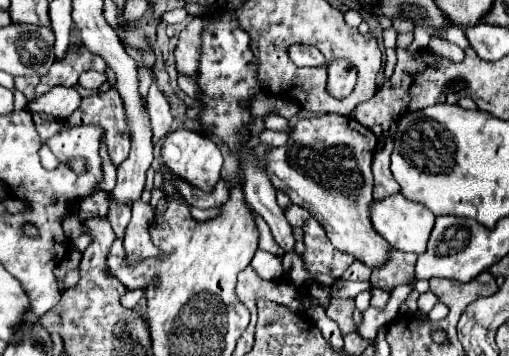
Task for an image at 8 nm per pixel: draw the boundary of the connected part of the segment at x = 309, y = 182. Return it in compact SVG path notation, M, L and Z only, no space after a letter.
M322 114L312 118L302 118L298 124L288 132L288 144L280 148L270 148L266 152L264 168L268 168L268 178L272 180L276 190L282 190L290 196L290 200L302 208L306 208L326 230L330 242L336 250L352 254L354 258L362 260L366 266L374 268L386 262L386 252L390 244L376 234L368 218L368 204L372 200L372 154L376 150L376 136L370 128L362 126L352 116L338 116L338 114Z

